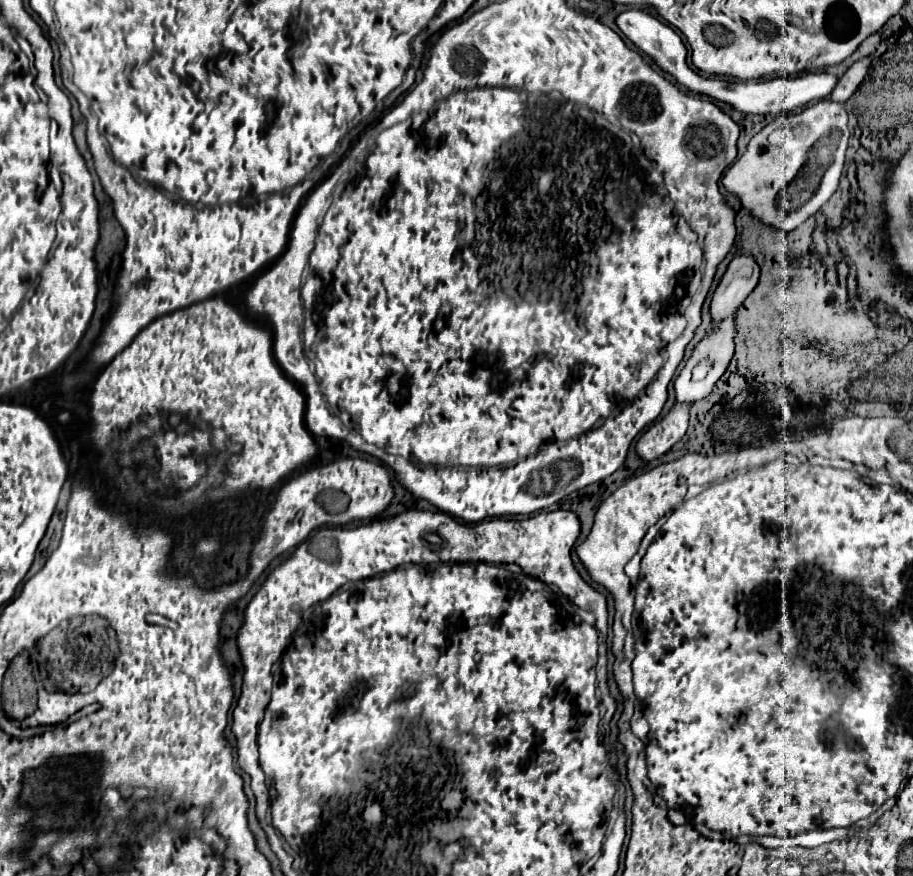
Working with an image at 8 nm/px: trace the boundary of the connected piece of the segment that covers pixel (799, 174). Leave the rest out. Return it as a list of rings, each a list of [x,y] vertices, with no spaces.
[[[821,100],[799,114],[779,116],[771,124],[767,124],[757,136],[751,138],[747,152],[725,174],[723,186],[727,192],[737,196],[741,208],[745,208],[755,220],[759,220],[765,226],[773,226],[783,234],[789,234],[797,226],[801,226],[807,218],[811,218],[837,190],[845,164],[847,138],[849,128],[843,104]]]

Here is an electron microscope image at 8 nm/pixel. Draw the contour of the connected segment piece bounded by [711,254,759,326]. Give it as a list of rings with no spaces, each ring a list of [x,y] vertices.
[[[737,256],[723,274],[711,300],[713,326],[725,318],[735,318],[745,298],[759,282],[759,266],[751,256]]]

